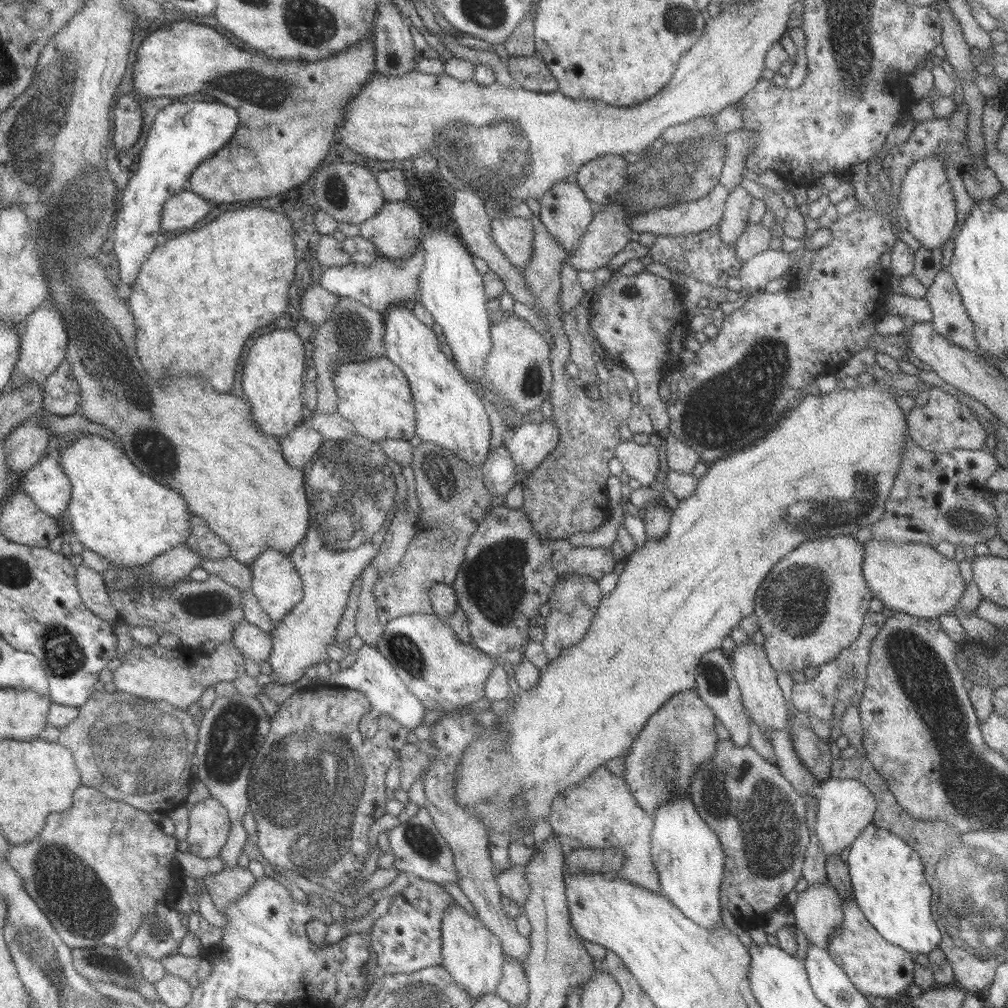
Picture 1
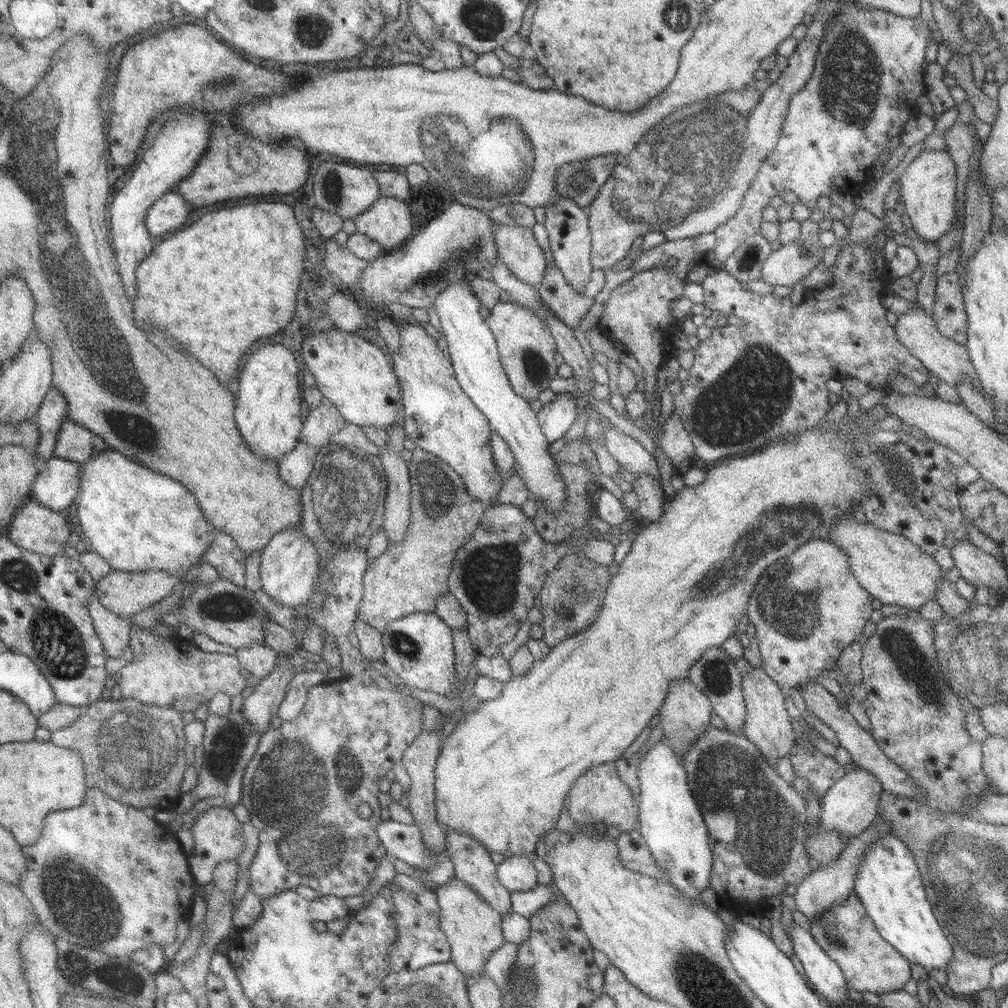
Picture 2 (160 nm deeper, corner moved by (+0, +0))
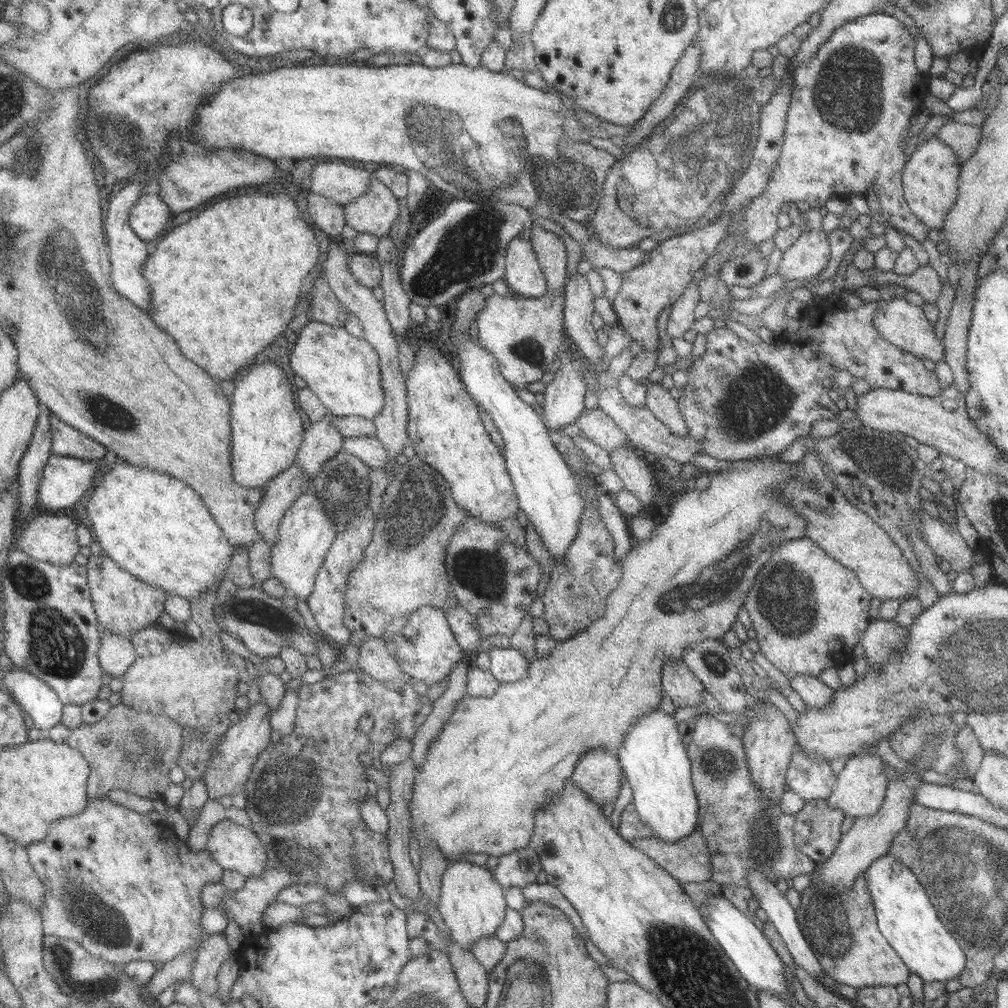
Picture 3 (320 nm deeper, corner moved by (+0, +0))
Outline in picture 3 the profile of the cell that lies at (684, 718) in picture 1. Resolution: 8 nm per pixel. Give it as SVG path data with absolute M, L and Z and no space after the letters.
M665 660L661 675L663 692L673 700L677 708L702 704L705 686L684 661Z

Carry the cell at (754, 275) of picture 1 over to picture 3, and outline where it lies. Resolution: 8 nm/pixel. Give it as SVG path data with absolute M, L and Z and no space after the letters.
M824 231L801 233L791 248L784 252L776 272L784 280L804 280L818 277L830 262L830 241Z

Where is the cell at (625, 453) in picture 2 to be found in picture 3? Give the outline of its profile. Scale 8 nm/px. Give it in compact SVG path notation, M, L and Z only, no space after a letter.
M600 408L585 409L575 422L584 434L609 453L624 445L632 445L622 429Z

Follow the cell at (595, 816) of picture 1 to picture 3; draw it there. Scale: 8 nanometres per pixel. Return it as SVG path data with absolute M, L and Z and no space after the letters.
M590 750L576 764L571 780L590 800L603 807L618 799L622 774L613 751Z

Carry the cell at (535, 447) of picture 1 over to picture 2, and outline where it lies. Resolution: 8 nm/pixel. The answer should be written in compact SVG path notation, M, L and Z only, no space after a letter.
M569 393L558 395L537 412L540 428L550 442L564 437L578 416L576 402Z

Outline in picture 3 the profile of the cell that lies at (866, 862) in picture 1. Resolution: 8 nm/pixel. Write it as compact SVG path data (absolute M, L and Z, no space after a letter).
M887 853L886 856L875 862L864 872L867 887L872 895L873 906L876 911L877 925L880 932L886 937L890 946L898 953L911 973L918 974L923 982L948 982L958 979L967 963L967 956L960 946L958 939L944 926L938 916L936 907L931 903L925 888L918 878L900 860L896 860Z

